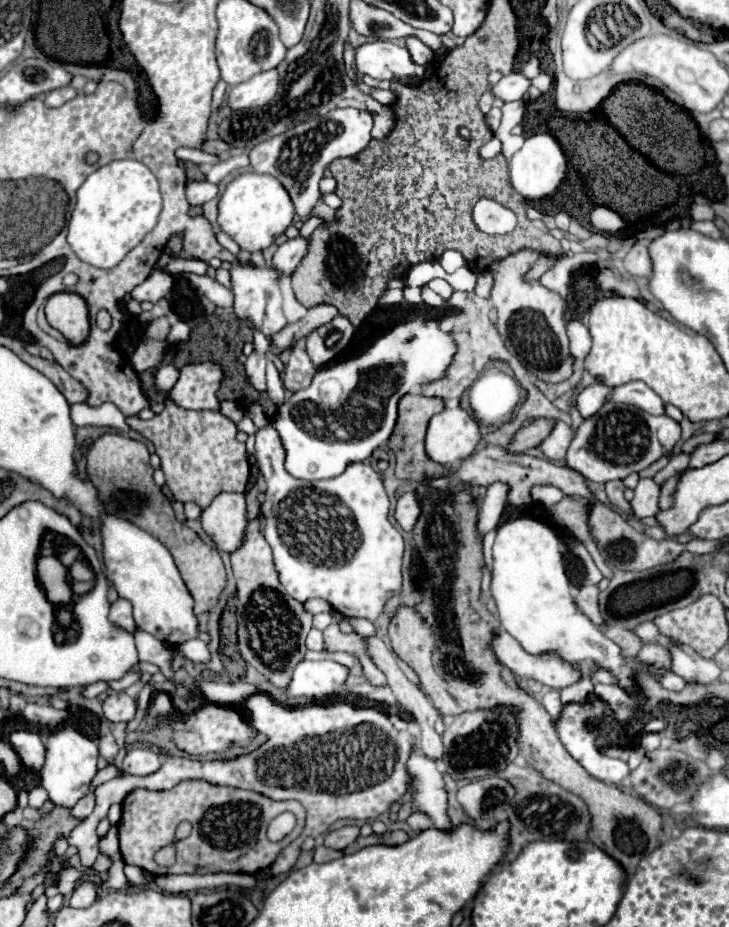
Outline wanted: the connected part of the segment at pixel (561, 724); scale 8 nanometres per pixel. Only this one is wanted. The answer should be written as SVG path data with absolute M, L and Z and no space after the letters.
M594 698L594 700L588 700L588 702L570 702L564 706L560 718L554 722L556 730L558 730L558 736L564 744L564 748L570 752L570 755L574 760L578 760L585 770L588 770L588 774L592 774L594 778L602 780L602 782L608 782L608 784L620 784L624 782L628 776L630 776L630 768L624 760L618 760L618 758L608 758L604 754L600 754L595 745L595 741L600 734L602 726L604 726L604 718L606 718L606 712L604 712L604 702L600 698Z

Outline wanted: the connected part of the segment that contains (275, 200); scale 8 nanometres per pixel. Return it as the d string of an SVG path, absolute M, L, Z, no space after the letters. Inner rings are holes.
M250 172L234 178L226 186L218 204L220 228L246 252L262 252L272 246L276 238L282 236L292 224L292 218L294 206L286 188L282 188L282 184L268 174Z

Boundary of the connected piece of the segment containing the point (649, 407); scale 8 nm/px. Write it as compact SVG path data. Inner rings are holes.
M628 382L628 384L614 388L614 394L610 400L620 402L620 404L632 404L648 414L664 412L662 398L652 388L648 388L644 382Z

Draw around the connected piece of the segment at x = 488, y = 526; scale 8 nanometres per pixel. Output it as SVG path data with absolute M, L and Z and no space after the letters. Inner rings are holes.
M492 484L486 490L486 496L482 498L482 506L480 506L480 516L478 516L478 532L480 536L484 536L486 532L494 530L498 526L498 520L502 516L504 504L506 504L506 492L508 486L506 484Z

